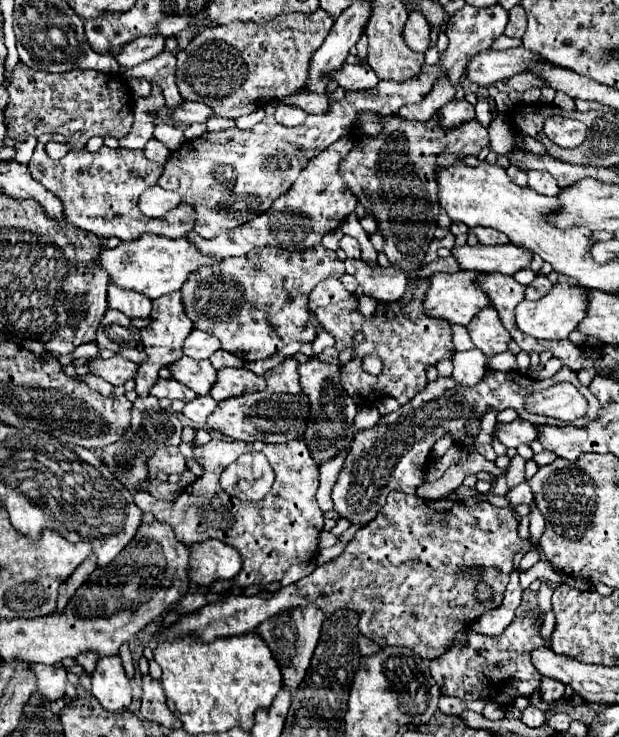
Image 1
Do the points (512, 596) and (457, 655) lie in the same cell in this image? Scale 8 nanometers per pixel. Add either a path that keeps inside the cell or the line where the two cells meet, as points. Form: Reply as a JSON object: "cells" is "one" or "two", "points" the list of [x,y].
{"cells":"two","points":[[470,630],[494,637],[502,634],[516,616]]}

